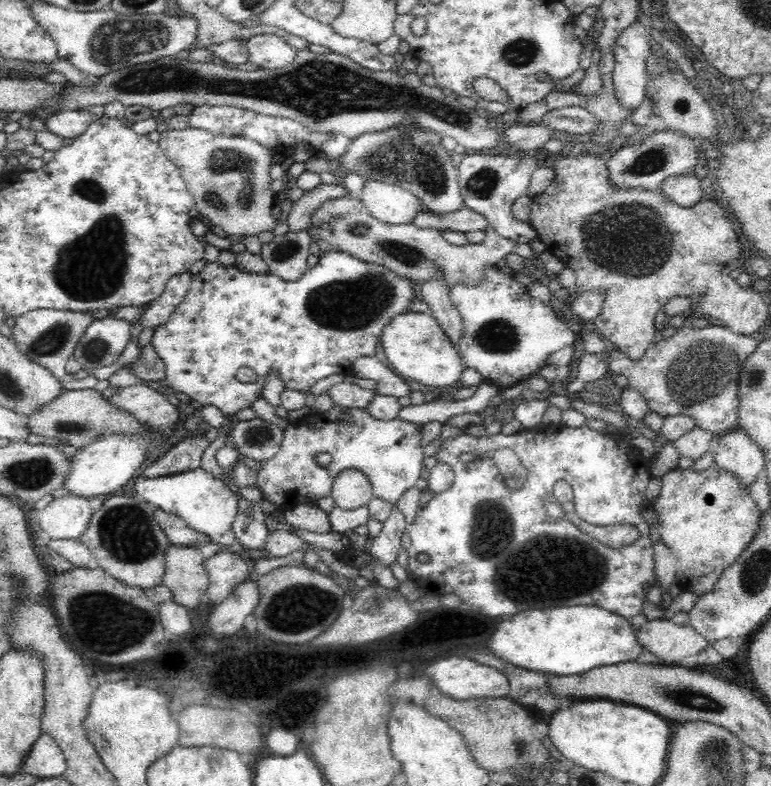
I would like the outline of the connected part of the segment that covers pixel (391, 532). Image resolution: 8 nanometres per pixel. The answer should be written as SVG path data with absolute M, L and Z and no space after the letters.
M396 508L383 522L383 528L378 536L369 541L368 550L374 555L376 562L386 568L393 568L397 564L401 545L400 533L406 531L408 525L404 521L404 515Z

